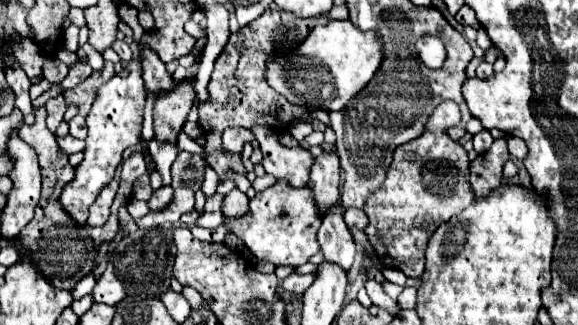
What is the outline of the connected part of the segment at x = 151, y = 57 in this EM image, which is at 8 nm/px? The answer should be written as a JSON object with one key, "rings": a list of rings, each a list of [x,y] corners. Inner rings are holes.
{"rings":[[[146,46],[142,48],[142,68],[144,68],[146,92],[150,92],[150,94],[154,94],[158,98],[160,94],[174,90],[174,80],[166,72],[166,66],[160,62],[156,52],[146,48]]]}

